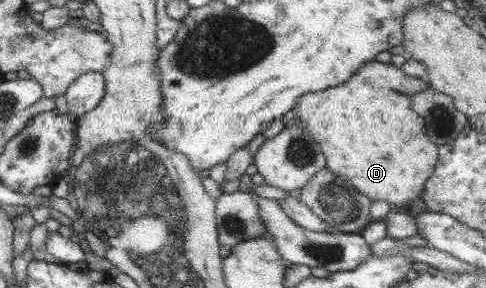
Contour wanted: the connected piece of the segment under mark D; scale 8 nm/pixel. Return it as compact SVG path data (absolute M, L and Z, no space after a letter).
M368 62L358 72L354 72L345 84L300 96L293 111L296 113L296 122L306 127L312 139L319 143L327 161L326 168L334 175L348 180L373 202L388 202L393 208L400 209L412 199L423 195L426 180L435 173L439 146L430 141L425 120L412 110L410 96L388 89L382 77L380 85L366 82L366 67L390 67L390 63Z

